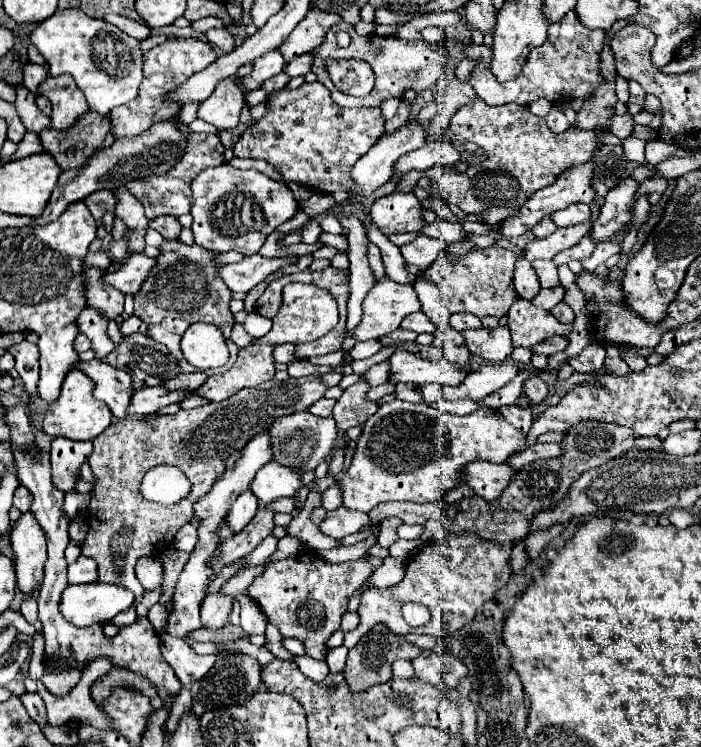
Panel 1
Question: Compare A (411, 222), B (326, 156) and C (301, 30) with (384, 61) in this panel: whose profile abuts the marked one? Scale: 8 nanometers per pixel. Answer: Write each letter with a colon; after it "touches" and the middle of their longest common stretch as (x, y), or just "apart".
A: apart
B: touches (339, 104)
C: touches (325, 36)

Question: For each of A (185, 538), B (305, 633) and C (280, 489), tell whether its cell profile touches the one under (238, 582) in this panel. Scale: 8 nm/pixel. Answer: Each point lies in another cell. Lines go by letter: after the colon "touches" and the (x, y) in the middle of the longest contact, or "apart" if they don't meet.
A: apart
B: touches (255, 578)
C: apart

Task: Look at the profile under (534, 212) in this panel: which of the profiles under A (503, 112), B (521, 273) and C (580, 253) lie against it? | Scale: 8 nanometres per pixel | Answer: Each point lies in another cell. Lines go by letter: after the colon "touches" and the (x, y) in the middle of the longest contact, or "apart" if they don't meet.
A: touches (540, 189)
B: apart
C: apart

